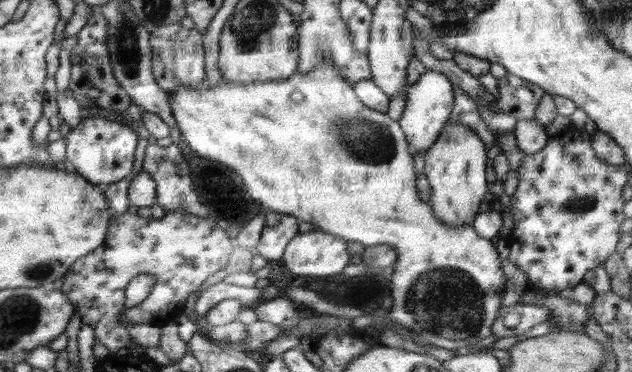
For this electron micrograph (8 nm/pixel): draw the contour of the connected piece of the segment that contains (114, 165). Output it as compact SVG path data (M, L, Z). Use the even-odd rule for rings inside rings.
M99 115L90 116L71 128L63 139L70 168L91 184L106 187L125 179L133 169L134 153L138 144L137 133L125 123L114 122Z

